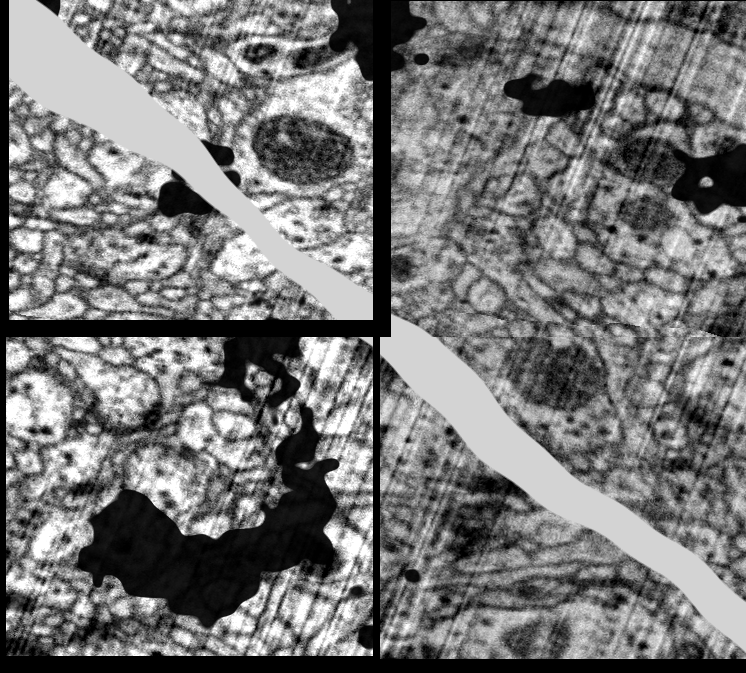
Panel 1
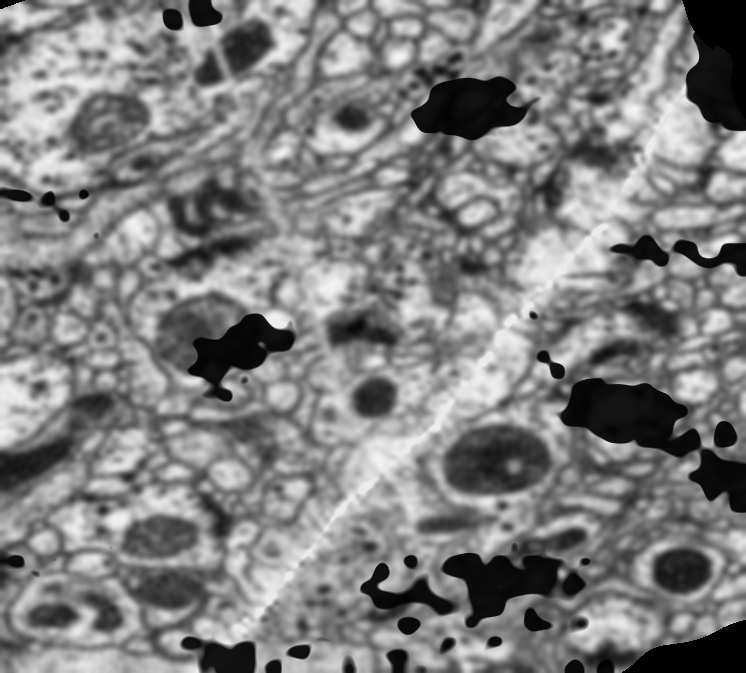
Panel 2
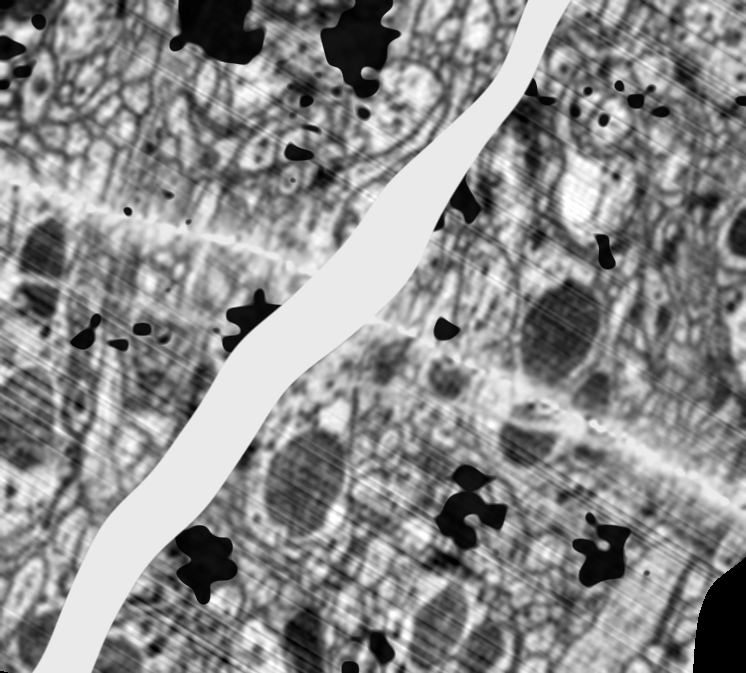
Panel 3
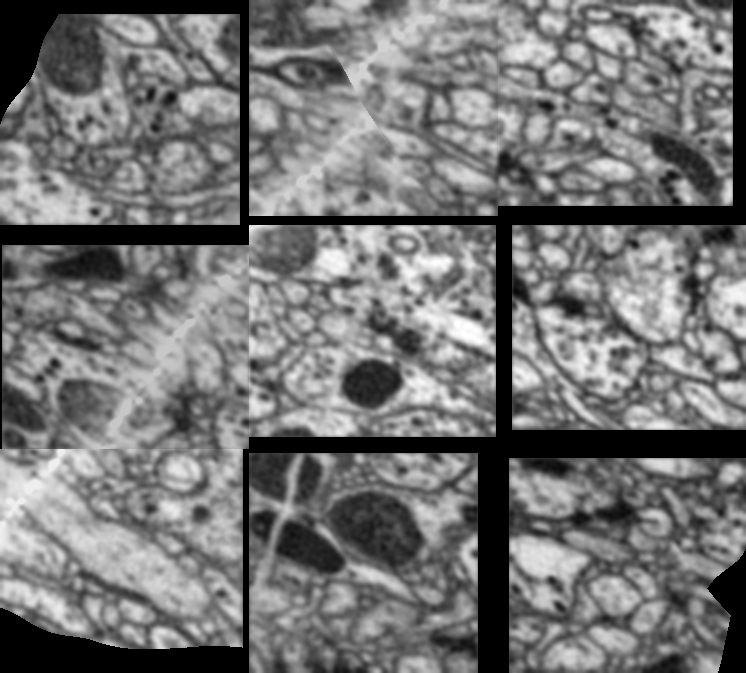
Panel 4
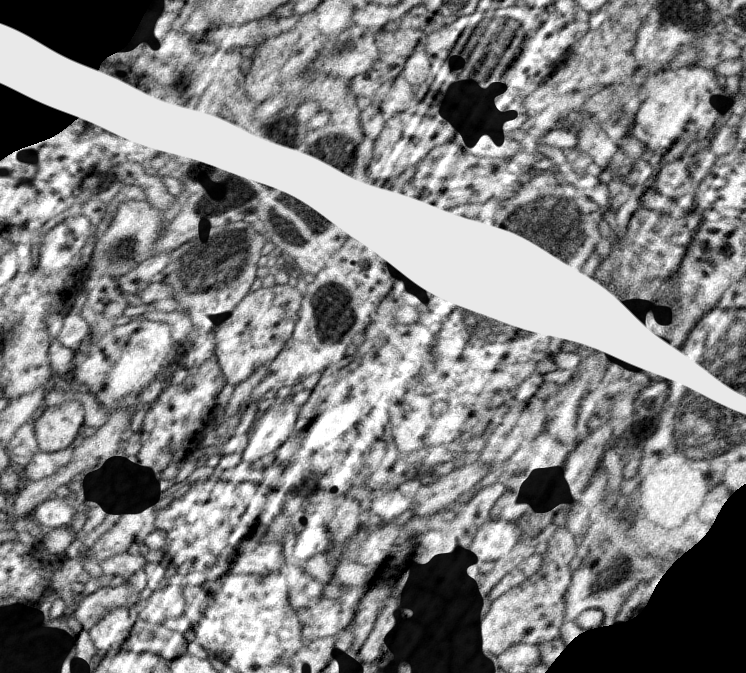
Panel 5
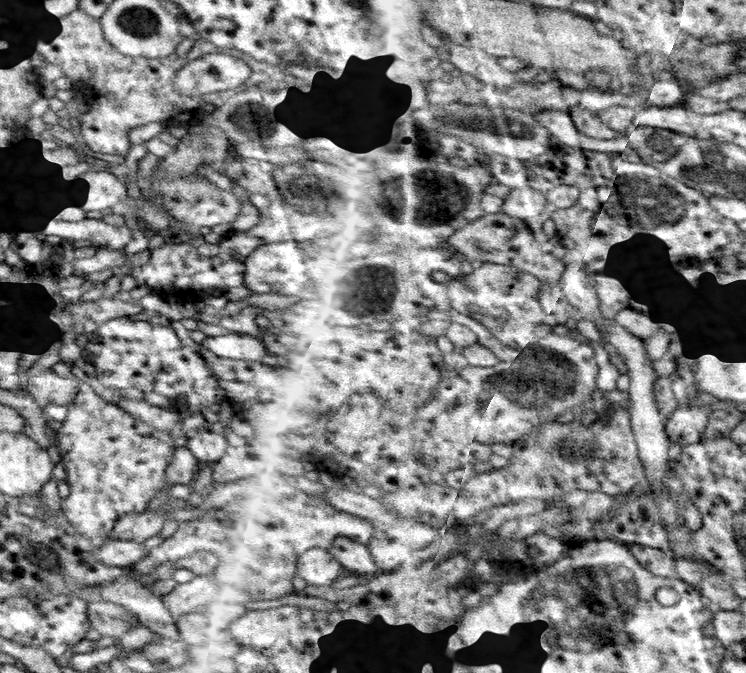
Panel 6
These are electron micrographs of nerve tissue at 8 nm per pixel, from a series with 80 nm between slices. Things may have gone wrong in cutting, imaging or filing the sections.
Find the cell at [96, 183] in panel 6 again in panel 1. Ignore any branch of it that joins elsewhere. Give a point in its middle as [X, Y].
[64, 190]

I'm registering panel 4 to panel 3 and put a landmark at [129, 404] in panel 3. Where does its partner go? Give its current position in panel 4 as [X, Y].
[307, 121]

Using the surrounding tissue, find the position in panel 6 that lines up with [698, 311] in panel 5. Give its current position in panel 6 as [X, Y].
[604, 536]

